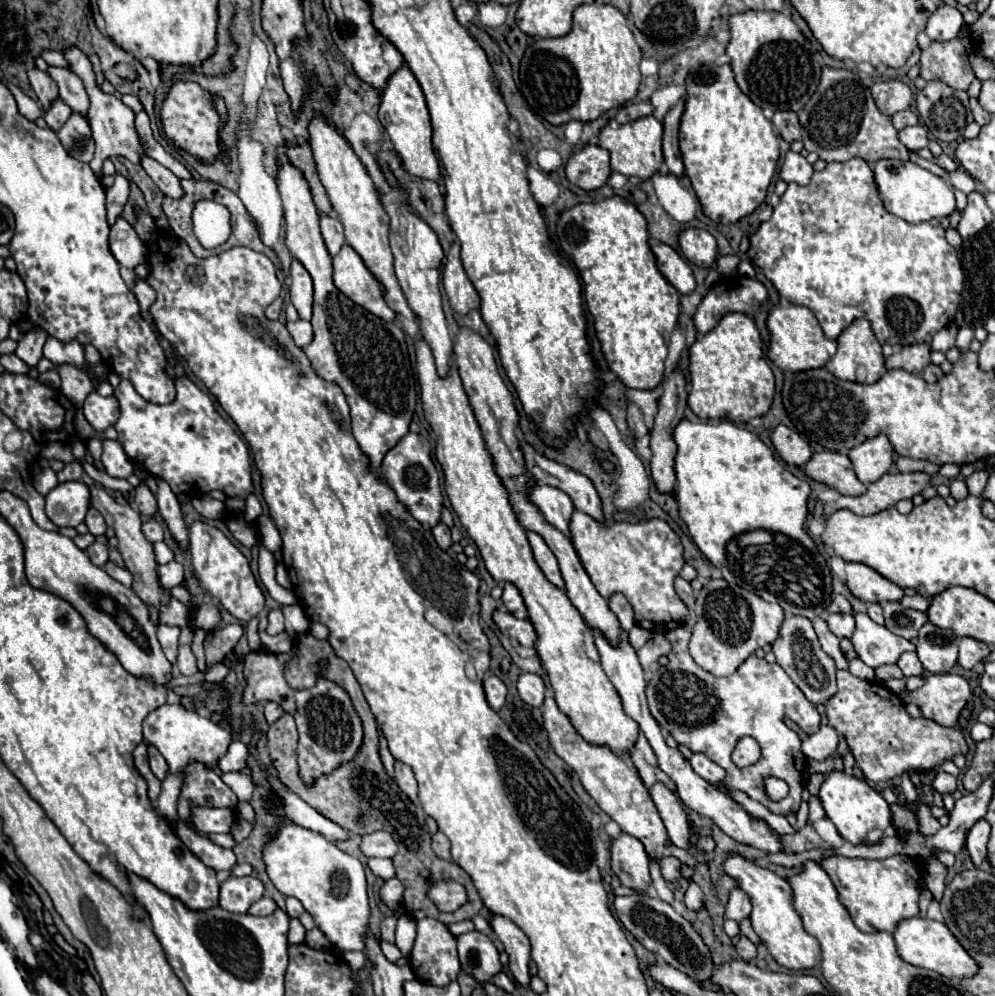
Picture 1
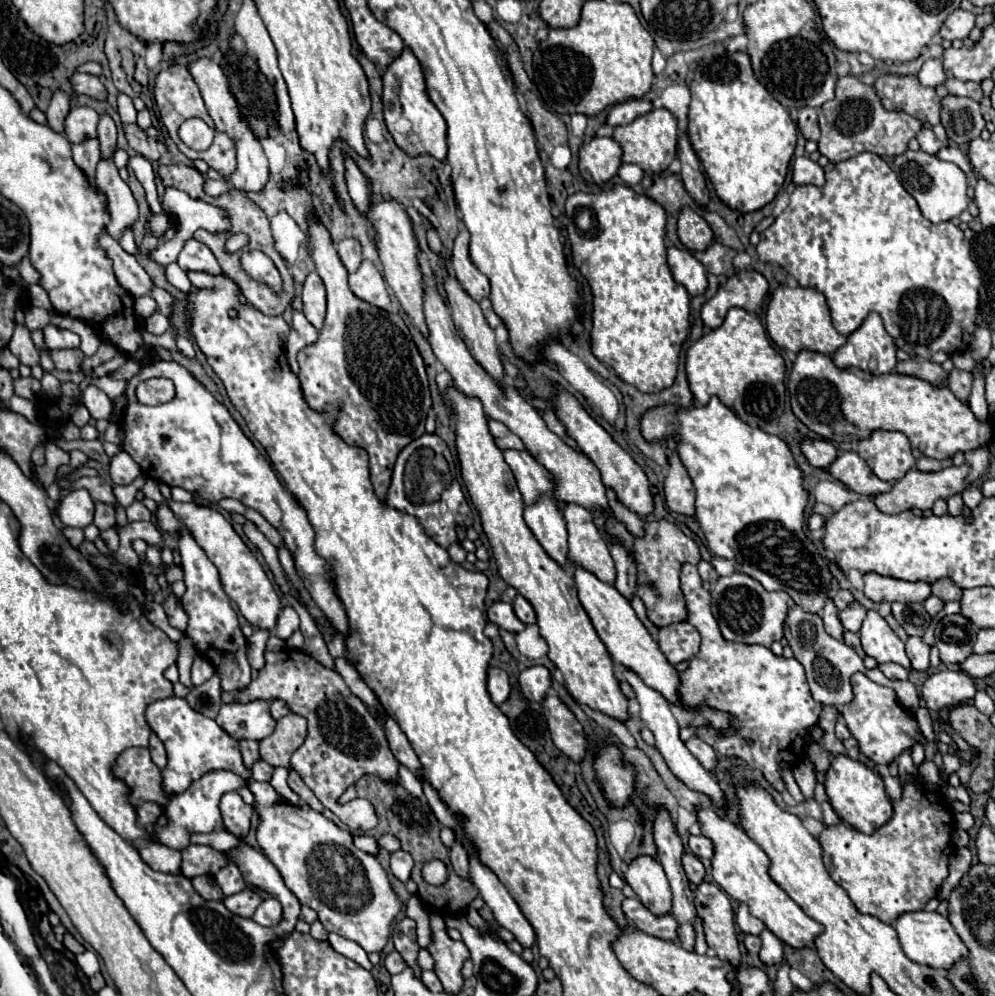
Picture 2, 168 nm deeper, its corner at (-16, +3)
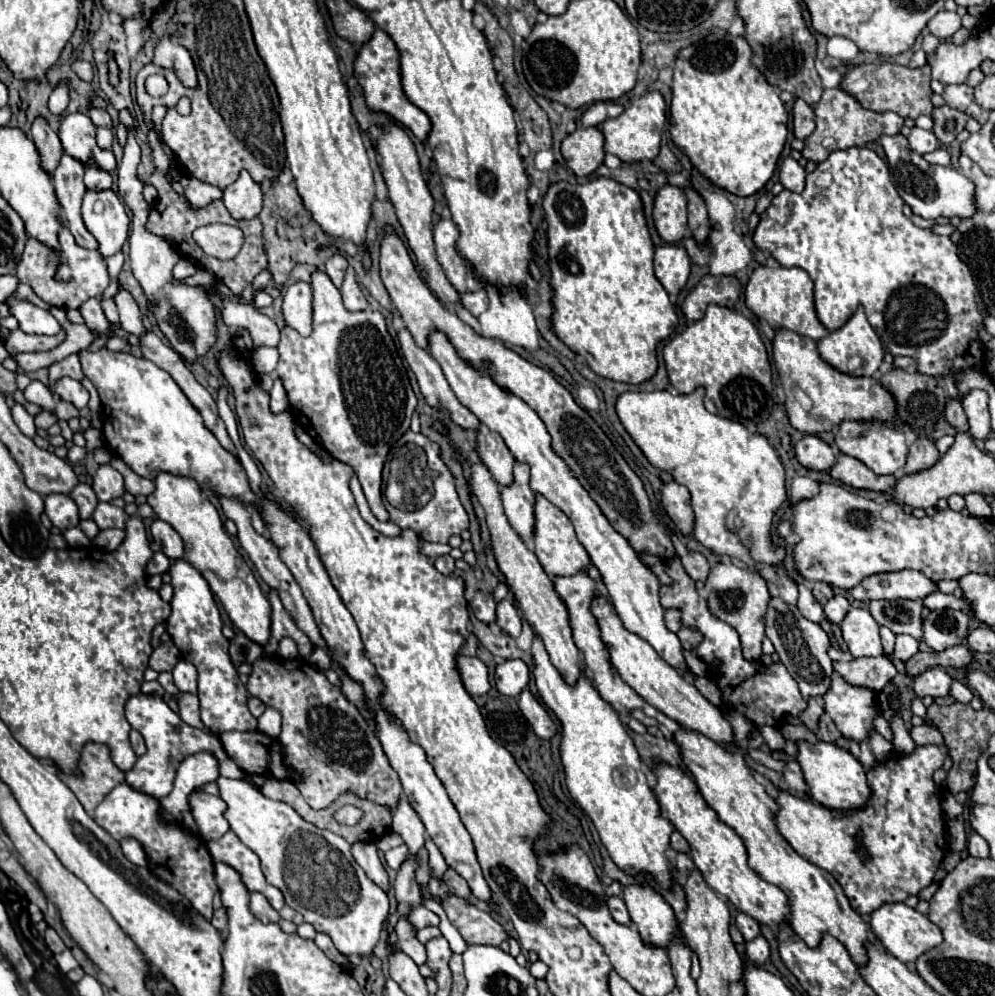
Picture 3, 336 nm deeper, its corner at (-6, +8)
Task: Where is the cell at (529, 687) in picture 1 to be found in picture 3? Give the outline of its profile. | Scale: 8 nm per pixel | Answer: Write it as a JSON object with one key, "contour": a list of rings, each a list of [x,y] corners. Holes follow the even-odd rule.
{"contour":[[[506,660],[496,668],[494,680],[496,680],[496,688],[504,696],[518,696],[518,692],[522,692],[528,686],[530,670],[522,660]]]}

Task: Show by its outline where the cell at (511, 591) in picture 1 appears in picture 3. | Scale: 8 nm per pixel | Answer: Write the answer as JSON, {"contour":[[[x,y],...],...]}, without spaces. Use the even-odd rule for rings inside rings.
{"contour":[[[504,598],[502,602],[498,602],[498,608],[496,608],[496,616],[498,616],[498,624],[500,628],[510,634],[510,636],[518,636],[520,630],[522,630],[522,616],[514,604],[512,598]]]}

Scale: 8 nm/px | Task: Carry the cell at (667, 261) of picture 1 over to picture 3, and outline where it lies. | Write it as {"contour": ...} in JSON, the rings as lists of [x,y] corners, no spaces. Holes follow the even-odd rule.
{"contour":[[[666,244],[656,248],[654,256],[656,278],[662,282],[668,294],[678,294],[684,290],[690,276],[690,258],[686,250],[678,244]]]}

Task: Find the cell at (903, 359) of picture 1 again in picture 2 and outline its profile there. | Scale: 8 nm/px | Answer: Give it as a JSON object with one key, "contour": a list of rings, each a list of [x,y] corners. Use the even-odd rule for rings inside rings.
{"contour":[[[914,359],[902,361],[902,363],[898,363],[896,373],[918,377],[922,381],[928,381],[934,387],[946,387],[948,385],[946,383],[948,375],[944,373],[944,369],[938,363],[932,363],[932,361],[922,361],[922,363],[916,363]]]}

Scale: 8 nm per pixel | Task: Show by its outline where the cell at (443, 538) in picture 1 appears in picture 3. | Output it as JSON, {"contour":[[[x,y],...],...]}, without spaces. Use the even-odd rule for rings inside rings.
{"contour":[[[444,554],[444,556],[438,556],[436,560],[434,560],[434,566],[436,566],[436,570],[438,572],[442,572],[442,574],[452,574],[454,572],[454,558],[450,556],[450,554]]]}

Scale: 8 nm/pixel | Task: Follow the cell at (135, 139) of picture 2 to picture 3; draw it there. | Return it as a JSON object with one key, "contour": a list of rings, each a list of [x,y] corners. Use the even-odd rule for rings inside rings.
{"contour":[[[90,108],[88,116],[90,116],[90,120],[92,120],[96,126],[104,126],[104,128],[112,128],[112,126],[114,126],[114,124],[112,124],[112,118],[110,118],[110,114],[108,114],[106,110]]]}

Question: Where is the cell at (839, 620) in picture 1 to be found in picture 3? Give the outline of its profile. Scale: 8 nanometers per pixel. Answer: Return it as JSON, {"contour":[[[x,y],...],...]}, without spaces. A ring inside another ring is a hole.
{"contour":[[[836,594],[836,596],[824,606],[826,618],[828,618],[830,622],[834,622],[834,624],[840,624],[840,622],[844,620],[844,616],[846,616],[848,610],[850,610],[850,602],[848,602],[844,596],[840,596],[840,594]]]}

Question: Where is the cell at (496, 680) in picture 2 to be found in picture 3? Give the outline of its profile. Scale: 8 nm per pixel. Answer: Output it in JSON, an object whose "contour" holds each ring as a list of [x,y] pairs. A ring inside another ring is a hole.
{"contour":[[[458,656],[458,670],[460,670],[460,676],[462,676],[466,690],[472,696],[480,696],[480,694],[486,694],[490,690],[488,666],[480,658]]]}

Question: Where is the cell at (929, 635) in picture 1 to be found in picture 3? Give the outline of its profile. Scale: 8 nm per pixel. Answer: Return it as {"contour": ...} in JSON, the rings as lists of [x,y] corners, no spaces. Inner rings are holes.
{"contour":[[[932,610],[924,620],[924,642],[934,652],[944,652],[946,648],[958,646],[968,636],[970,616],[962,610]]]}

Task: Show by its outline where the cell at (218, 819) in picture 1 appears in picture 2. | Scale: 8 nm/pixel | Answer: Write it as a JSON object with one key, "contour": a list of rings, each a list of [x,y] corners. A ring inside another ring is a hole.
{"contour":[[[208,771],[206,775],[196,779],[184,793],[168,799],[168,803],[164,805],[164,815],[168,817],[168,823],[164,827],[154,827],[154,839],[170,849],[184,851],[190,845],[192,833],[210,833],[214,829],[224,829],[220,825],[220,799],[225,792],[238,790],[244,784],[245,781],[231,771]]]}

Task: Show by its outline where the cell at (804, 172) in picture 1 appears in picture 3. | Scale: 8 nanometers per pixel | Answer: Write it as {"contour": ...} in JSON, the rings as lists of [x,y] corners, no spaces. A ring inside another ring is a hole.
{"contour":[[[792,156],[784,158],[784,162],[780,166],[780,184],[786,190],[802,192],[804,190],[804,180],[806,180],[806,170]]]}

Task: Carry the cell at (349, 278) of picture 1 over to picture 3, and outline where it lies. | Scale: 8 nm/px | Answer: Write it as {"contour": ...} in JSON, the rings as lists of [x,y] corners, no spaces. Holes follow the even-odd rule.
{"contour":[[[352,268],[346,270],[346,280],[344,280],[340,292],[342,292],[342,298],[344,298],[344,306],[348,310],[368,310],[370,308],[366,296],[362,294],[362,288],[356,282],[356,274],[354,274]]]}

